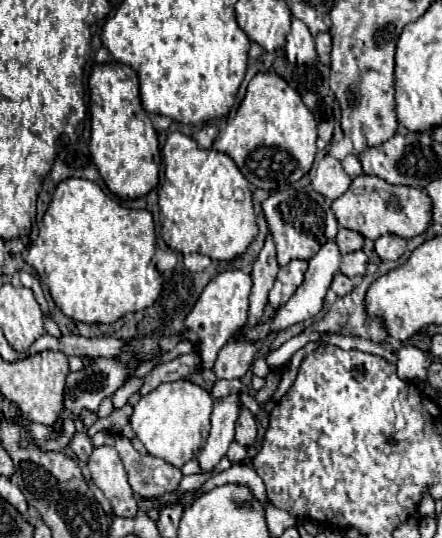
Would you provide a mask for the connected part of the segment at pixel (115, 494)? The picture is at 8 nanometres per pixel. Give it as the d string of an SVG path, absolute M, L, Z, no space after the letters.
M114 446L94 448L94 452L88 460L88 470L90 470L96 486L110 500L114 514L122 516L122 518L134 518L138 504L136 504L134 492L128 484L128 476L122 466L122 460L116 454L116 448Z

